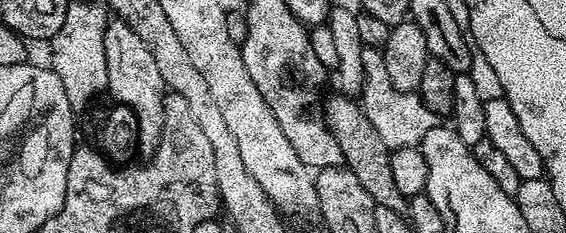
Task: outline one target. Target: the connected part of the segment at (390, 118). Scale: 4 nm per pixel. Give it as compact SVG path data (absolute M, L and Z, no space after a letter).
M368 48L364 62L364 85L360 87L358 103L363 108L366 118L370 118L370 126L378 130L382 142L391 150L393 148L415 148L426 138L426 134L431 128L437 127L438 117L426 106L426 102L416 92L400 92L394 82L390 82L390 74L386 74L386 62L384 53L380 48Z

